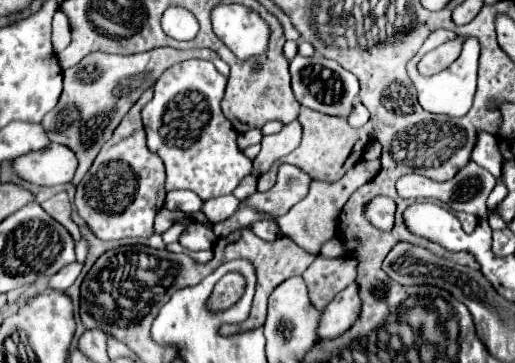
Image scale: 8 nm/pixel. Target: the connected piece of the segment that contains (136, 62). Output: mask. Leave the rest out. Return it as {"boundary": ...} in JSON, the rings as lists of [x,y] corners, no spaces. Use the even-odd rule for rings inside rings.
{"boundary":[[[156,47],[134,55],[114,55],[114,53],[94,51],[86,55],[78,65],[64,71],[62,97],[58,105],[42,121],[44,121],[44,127],[48,127],[48,137],[54,143],[62,143],[70,147],[80,161],[76,177],[72,179],[72,185],[76,185],[84,177],[84,173],[90,169],[92,161],[96,159],[100,147],[112,137],[122,117],[140,99],[140,95],[146,89],[154,87],[154,83],[168,67],[182,63],[186,59],[208,59],[216,65],[216,69],[222,75],[228,75],[228,65],[218,57],[216,51],[212,49],[180,51],[174,47]]]}

